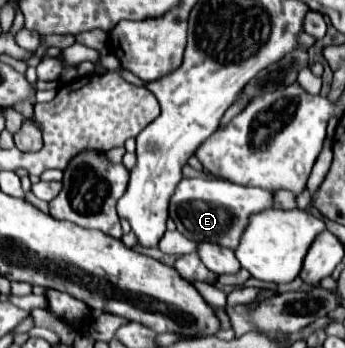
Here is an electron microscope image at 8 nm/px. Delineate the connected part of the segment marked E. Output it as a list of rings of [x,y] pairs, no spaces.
[[[181,179],[175,195],[171,197],[169,217],[175,221],[177,231],[183,233],[187,239],[193,239],[197,243],[217,243],[235,251],[241,239],[241,231],[245,231],[249,223],[249,215],[271,209],[273,195],[275,193],[257,187],[245,187],[219,179]]]

